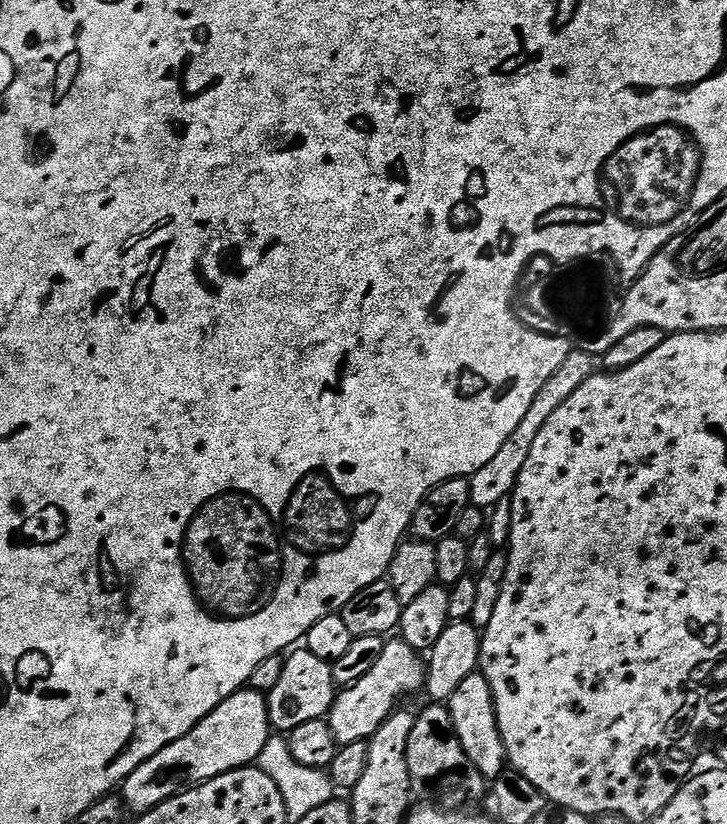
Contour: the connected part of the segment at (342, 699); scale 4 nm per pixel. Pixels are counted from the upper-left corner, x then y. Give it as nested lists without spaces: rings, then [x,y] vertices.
[[[392,639],[385,643],[378,663],[371,668],[370,674],[366,674],[366,678],[358,678],[356,684],[337,691],[336,701],[326,717],[337,745],[371,740],[382,722],[386,722],[386,718],[401,707],[403,696],[412,696],[423,689],[426,664],[421,653],[404,640]]]

